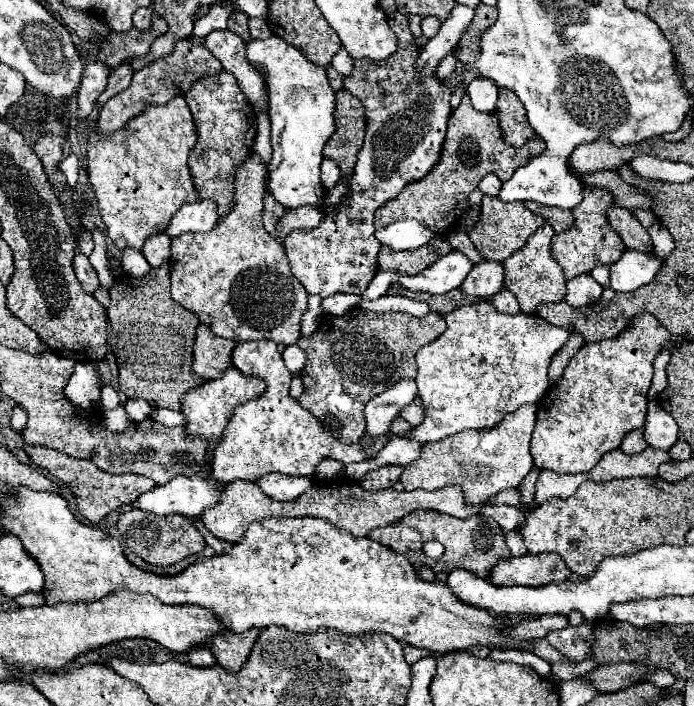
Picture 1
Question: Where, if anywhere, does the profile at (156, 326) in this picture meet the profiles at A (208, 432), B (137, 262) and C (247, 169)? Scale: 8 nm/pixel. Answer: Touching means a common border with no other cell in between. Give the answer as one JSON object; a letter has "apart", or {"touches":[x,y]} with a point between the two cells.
{"A":{"touches":[188,391]},"B":{"touches":[137,277]},"C":{"touches":[175,300]}}

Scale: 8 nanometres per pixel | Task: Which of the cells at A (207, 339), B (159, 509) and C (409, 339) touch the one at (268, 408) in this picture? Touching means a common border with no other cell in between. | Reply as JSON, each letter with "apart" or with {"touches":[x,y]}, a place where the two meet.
{"A":{"touches":[231,354]},"B":{"touches":[215,478]},"C":{"touches":[310,412]}}

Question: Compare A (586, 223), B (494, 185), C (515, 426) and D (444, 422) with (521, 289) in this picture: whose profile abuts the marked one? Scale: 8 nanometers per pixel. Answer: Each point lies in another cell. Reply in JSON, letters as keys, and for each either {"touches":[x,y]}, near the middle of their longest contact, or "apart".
{"A":{"touches":[556,259]},"B":"apart","C":"apart","D":{"touches":[528,314]}}

